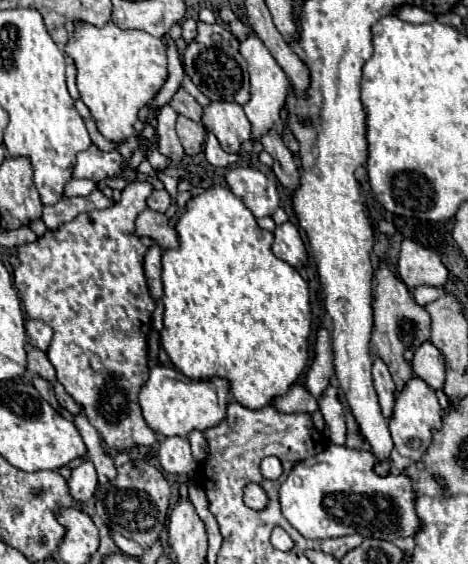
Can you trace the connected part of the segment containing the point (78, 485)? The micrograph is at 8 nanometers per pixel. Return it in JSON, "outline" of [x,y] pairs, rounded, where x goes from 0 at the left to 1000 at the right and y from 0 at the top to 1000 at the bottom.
{"outline":[[[194,816],[156,830],[147,848],[147,869],[160,887],[186,890],[203,876],[203,865],[207,865],[207,844],[203,844],[203,826],[194,823]]]}

